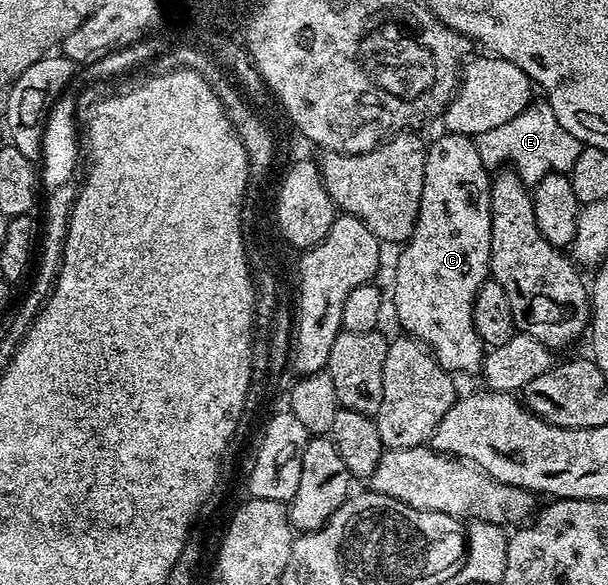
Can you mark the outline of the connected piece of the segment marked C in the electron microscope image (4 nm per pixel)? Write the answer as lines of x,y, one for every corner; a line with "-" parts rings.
454,130
427,147
424,174
418,221
410,239
401,245
398,269
394,272
392,299
398,322
401,331
425,346
444,371
478,374
482,371
484,345
474,325
474,299
482,283
490,276
492,246
488,169
480,158
477,143
471,137
463,136
461,131

